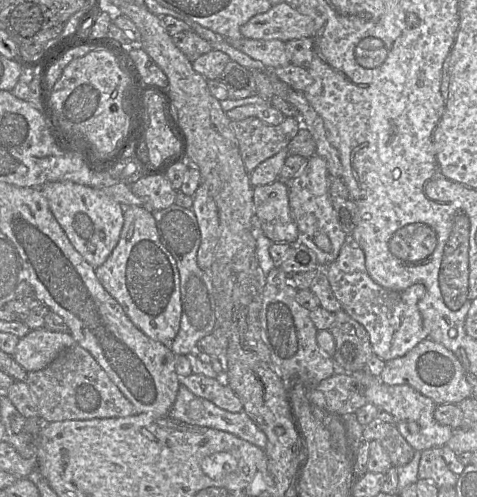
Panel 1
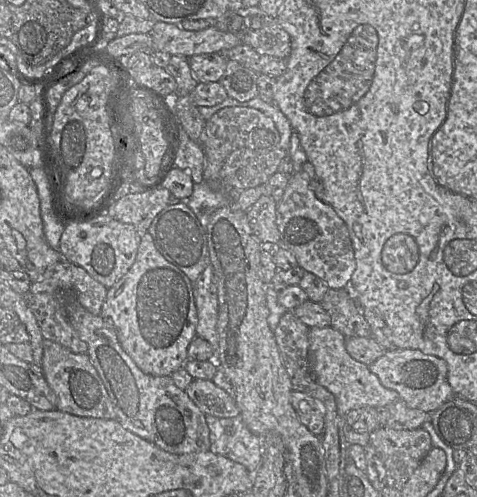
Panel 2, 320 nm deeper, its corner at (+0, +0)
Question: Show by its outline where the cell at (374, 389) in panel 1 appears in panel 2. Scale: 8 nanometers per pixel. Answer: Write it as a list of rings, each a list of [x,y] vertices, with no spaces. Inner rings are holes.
[[[320,327],[309,329],[309,363],[318,384],[331,392],[336,400],[338,413],[344,417],[350,410],[361,407],[385,407],[400,396],[395,390],[384,387],[368,365],[353,359],[346,350],[346,337],[335,328]]]

